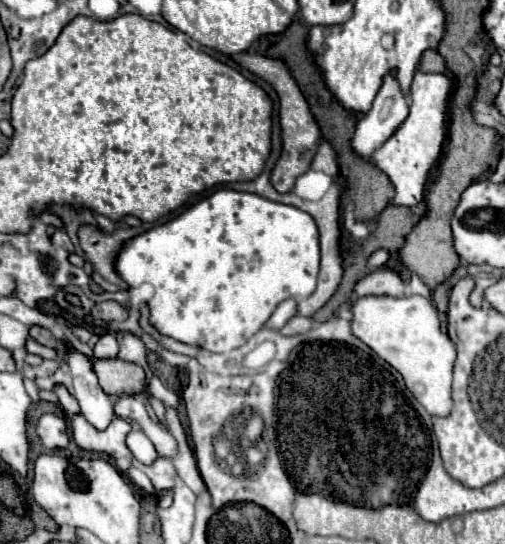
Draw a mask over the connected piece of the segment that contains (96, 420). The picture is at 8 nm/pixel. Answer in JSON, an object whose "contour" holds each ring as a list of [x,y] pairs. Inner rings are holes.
{"contour":[[[64,341],[64,345],[66,345],[66,363],[74,379],[74,397],[80,403],[82,415],[96,429],[106,429],[114,417],[114,409],[112,409],[110,397],[102,391],[98,377],[94,375],[92,357],[80,353],[68,341]]]}

